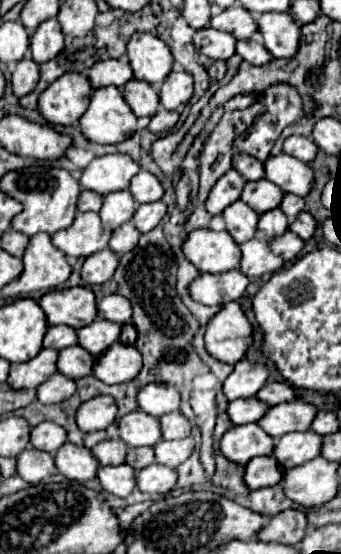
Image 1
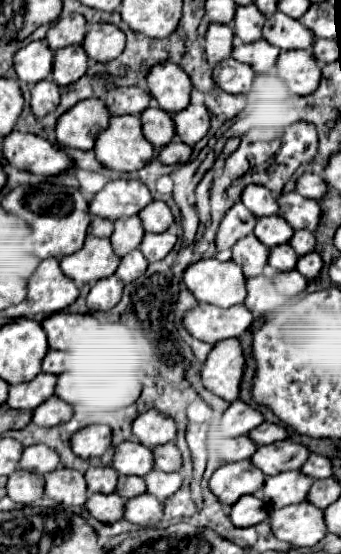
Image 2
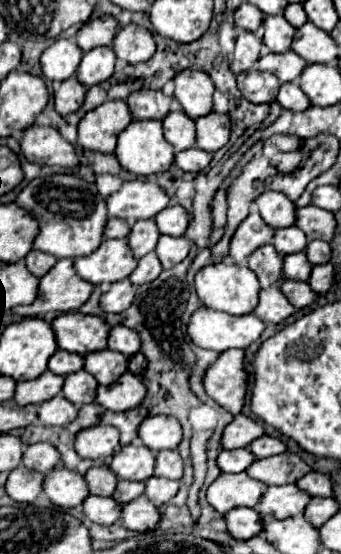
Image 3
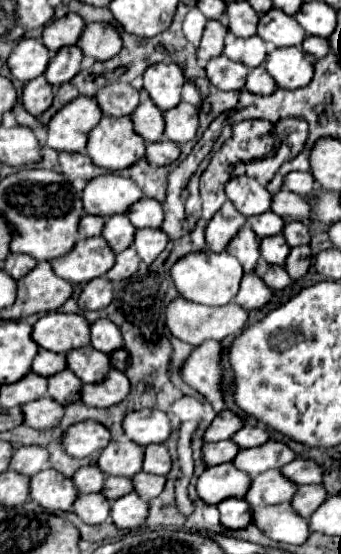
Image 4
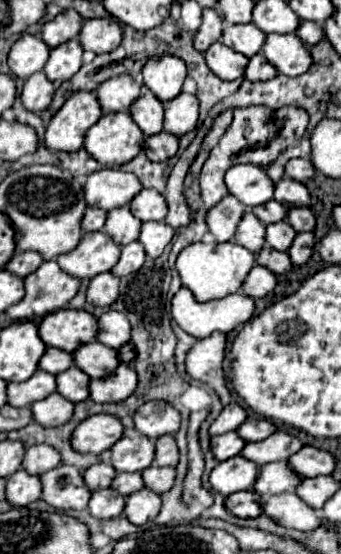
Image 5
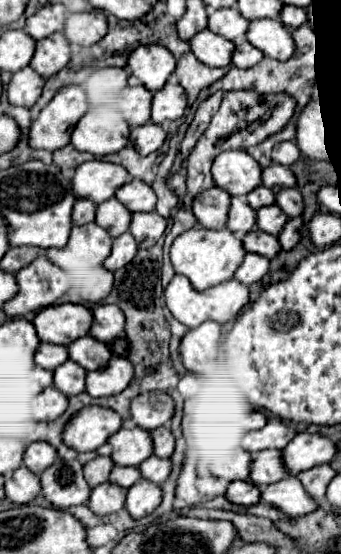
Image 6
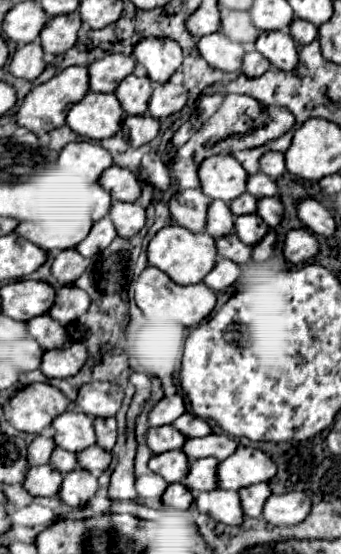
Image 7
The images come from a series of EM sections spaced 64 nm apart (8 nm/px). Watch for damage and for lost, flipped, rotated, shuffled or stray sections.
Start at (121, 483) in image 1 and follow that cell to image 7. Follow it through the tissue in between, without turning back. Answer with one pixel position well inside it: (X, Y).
(44, 480)

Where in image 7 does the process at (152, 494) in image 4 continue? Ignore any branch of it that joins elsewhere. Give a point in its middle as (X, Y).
(96, 460)

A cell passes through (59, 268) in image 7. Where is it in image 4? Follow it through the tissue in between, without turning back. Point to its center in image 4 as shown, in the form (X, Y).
(98, 294)

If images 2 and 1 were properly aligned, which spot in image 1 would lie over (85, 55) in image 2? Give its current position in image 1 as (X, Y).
(59, 31)

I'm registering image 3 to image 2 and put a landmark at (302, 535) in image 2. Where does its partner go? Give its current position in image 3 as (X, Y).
(304, 549)

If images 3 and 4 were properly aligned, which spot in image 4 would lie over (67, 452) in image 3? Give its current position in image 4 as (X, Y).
(60, 452)

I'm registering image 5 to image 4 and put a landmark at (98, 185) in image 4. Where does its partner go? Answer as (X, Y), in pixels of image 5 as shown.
(104, 180)

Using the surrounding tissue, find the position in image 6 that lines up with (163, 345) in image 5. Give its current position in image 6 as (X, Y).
(162, 336)

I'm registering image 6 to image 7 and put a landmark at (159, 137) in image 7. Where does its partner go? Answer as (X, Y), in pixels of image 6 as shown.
(162, 143)

